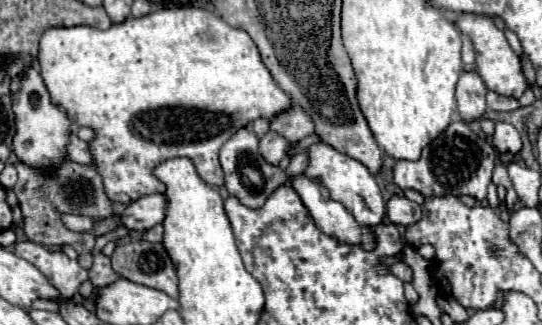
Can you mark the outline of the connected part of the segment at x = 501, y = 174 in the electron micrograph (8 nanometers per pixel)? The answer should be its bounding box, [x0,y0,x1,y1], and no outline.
[493,161,511,189]

